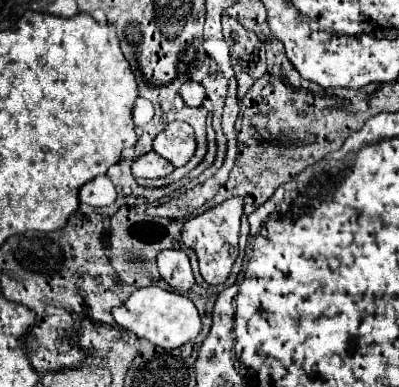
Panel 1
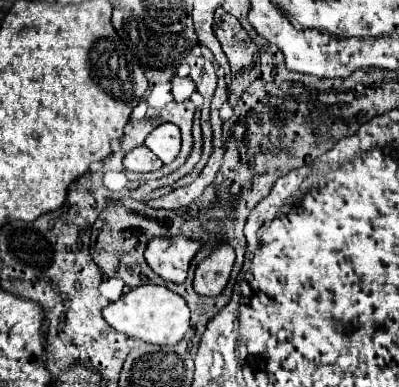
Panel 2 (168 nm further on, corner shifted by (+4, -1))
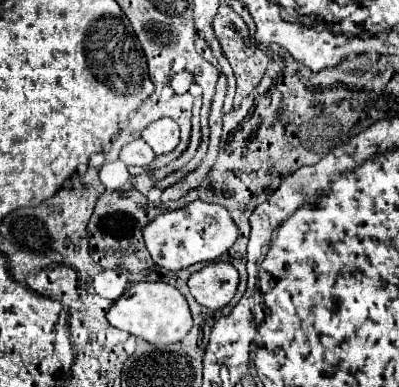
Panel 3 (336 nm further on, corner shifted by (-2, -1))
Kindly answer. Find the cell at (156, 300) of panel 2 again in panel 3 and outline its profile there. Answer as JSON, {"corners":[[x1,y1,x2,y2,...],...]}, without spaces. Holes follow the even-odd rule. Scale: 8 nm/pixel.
{"corners":[[136,283,130,285,122,297,106,313,112,327,140,337,152,345,170,345,186,337,192,329,192,315,184,295,168,283]]}

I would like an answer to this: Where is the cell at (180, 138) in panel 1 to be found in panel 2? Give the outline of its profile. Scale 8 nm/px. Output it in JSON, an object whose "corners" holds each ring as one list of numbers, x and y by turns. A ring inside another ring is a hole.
{"corners":[[162,123,158,125,148,137,146,137,146,147,162,161,162,163,172,163,178,153,180,153,180,129,174,123]]}

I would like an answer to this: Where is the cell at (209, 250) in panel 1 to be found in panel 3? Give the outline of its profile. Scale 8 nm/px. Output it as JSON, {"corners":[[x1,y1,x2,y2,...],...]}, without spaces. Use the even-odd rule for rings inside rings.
{"corners":[[216,261,188,279,192,297,210,311,218,311,230,303,238,287,238,271,228,261]]}

